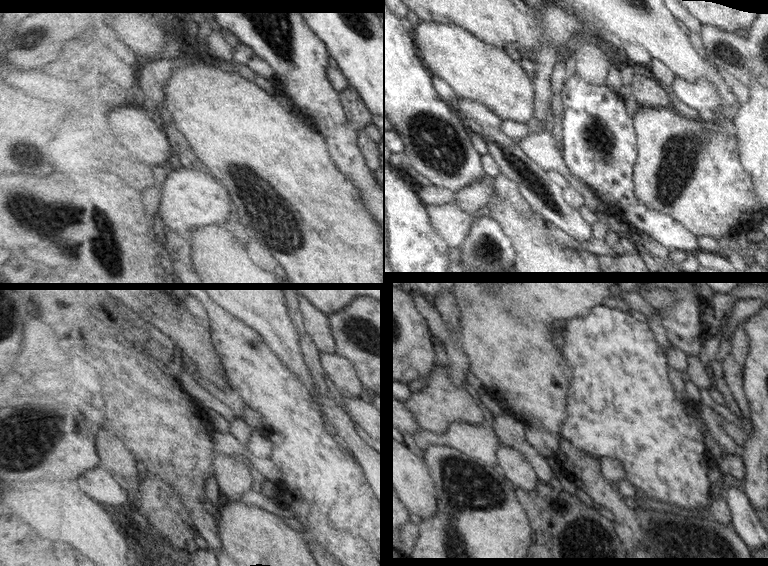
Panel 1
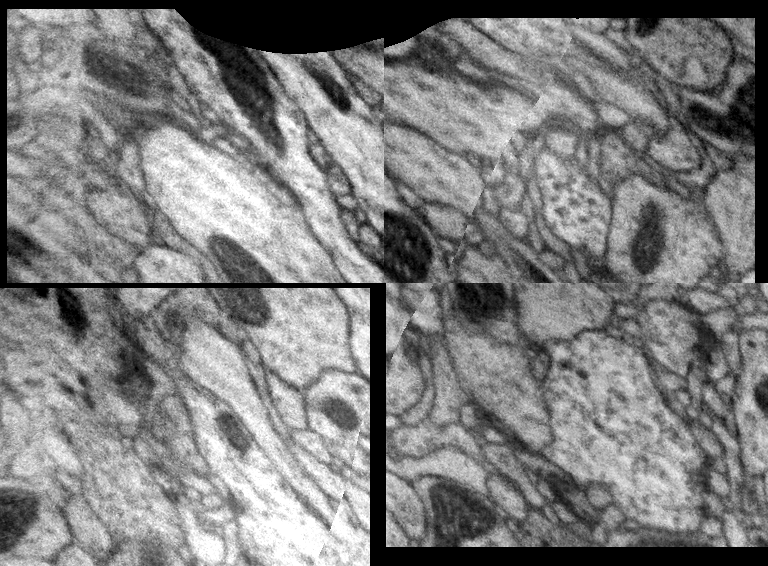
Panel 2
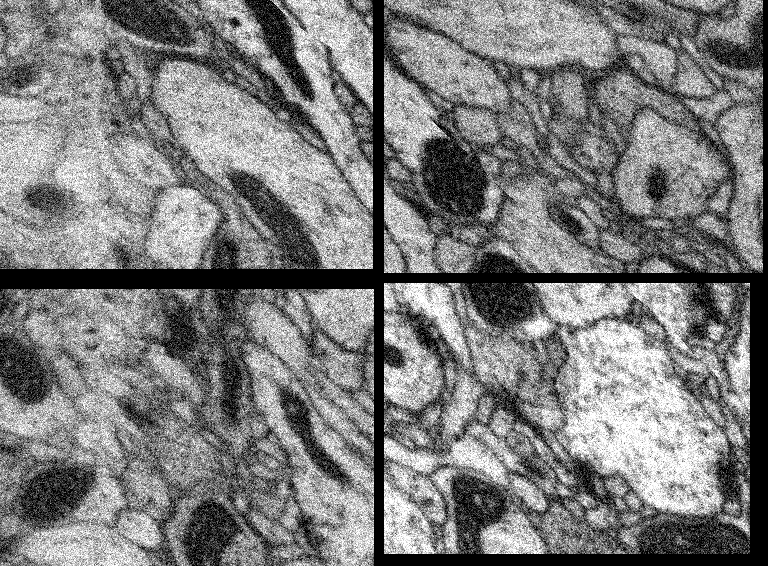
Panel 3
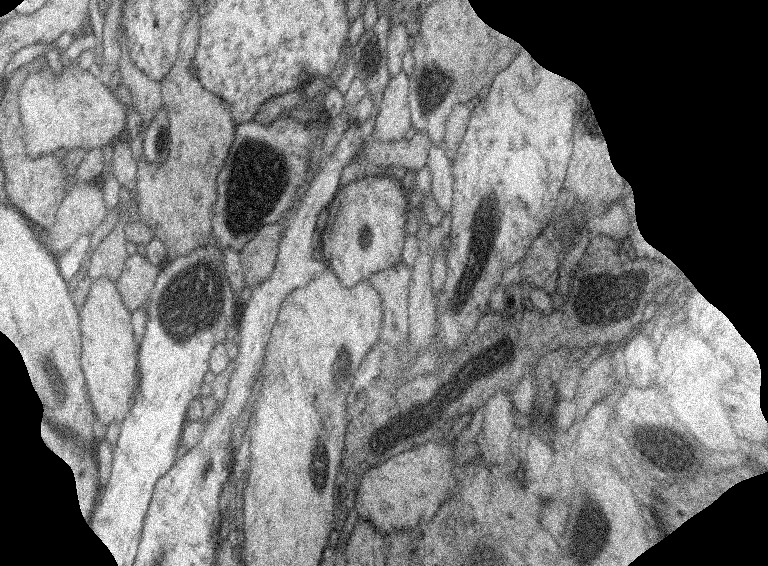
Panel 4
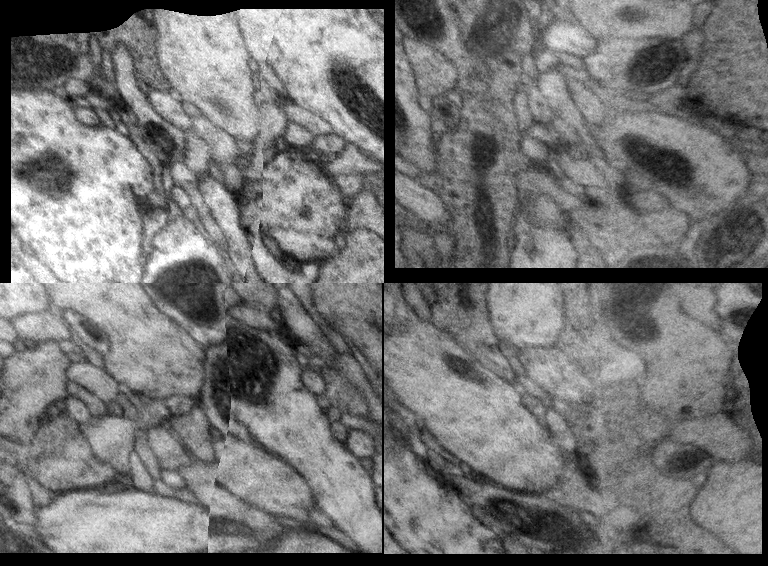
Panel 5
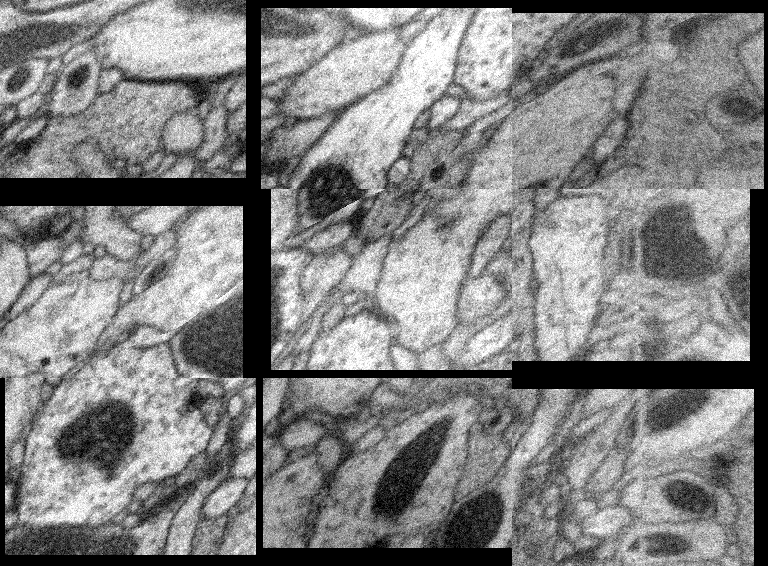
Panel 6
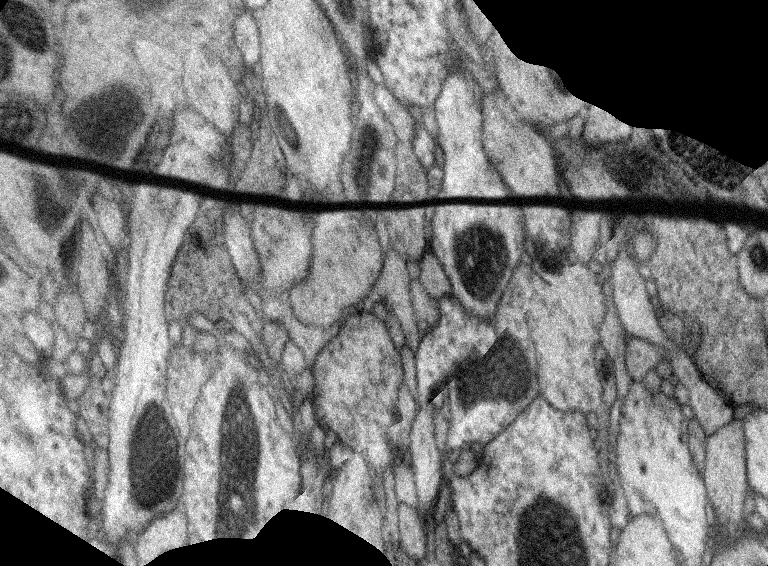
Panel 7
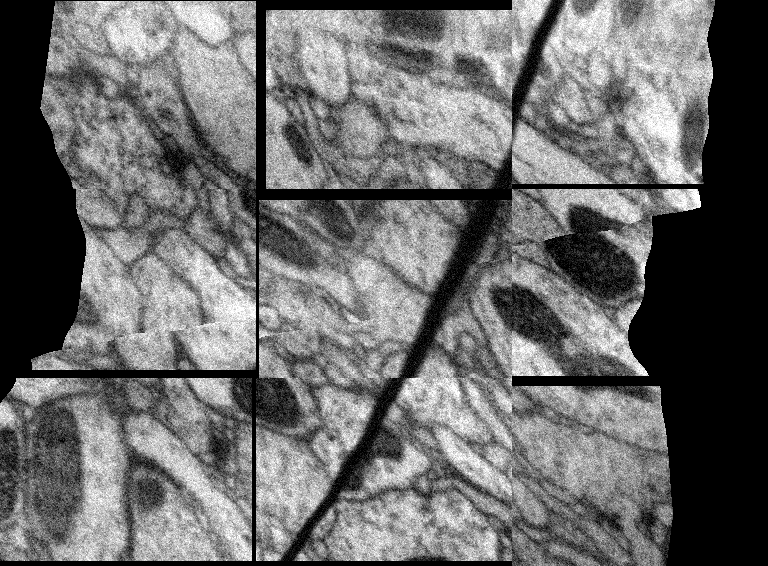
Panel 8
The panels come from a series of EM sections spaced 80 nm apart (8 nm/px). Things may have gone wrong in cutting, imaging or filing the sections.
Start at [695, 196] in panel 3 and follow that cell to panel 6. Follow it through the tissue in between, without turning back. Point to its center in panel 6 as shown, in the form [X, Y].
[100, 226]

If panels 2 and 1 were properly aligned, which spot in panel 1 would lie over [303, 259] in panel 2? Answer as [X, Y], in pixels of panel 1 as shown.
[320, 188]

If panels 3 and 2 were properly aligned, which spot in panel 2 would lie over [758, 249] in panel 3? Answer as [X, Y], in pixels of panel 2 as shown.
[759, 289]

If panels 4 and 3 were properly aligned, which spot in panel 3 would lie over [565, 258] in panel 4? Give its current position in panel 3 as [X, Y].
[267, 526]

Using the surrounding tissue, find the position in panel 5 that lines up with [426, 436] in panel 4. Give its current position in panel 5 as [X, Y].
[506, 254]

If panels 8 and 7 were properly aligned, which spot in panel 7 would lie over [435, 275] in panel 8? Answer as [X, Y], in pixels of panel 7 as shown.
[297, 270]

